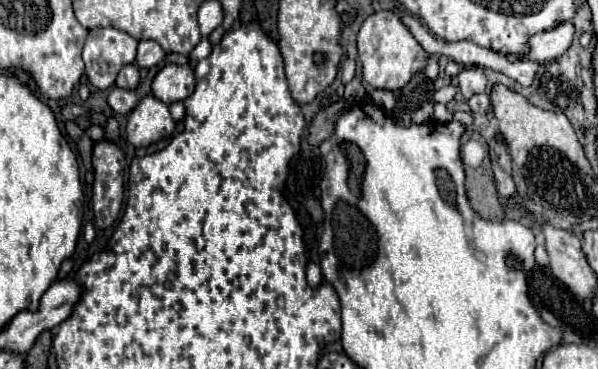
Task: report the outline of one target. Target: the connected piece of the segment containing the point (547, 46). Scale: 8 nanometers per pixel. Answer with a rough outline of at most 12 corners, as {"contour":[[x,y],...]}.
{"contour":[[558,23],[528,39],[524,57],[510,61],[546,61],[572,43],[572,23]]}

